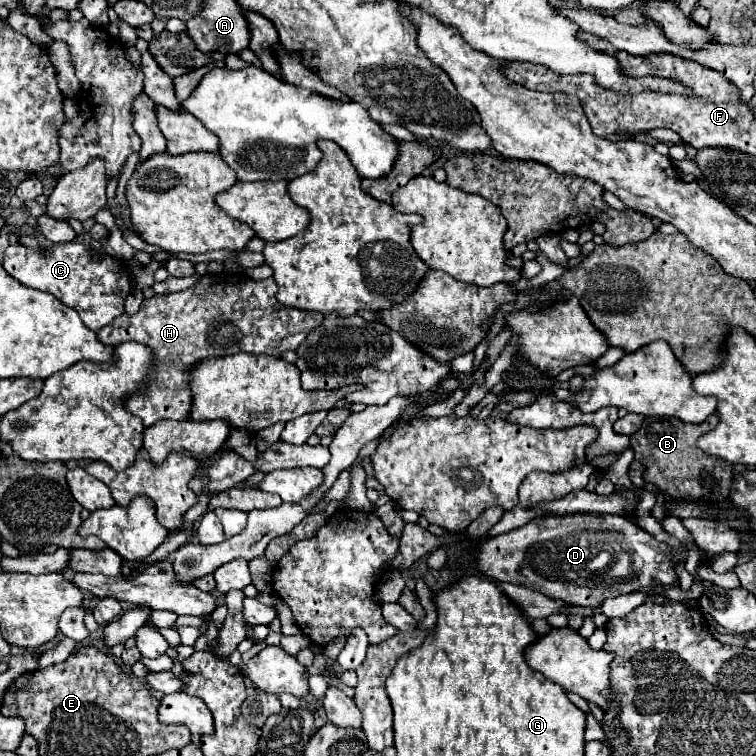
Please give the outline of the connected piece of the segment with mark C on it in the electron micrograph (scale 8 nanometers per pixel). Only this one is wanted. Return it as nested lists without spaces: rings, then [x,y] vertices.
[[[70,241],[36,253],[22,245],[12,245],[4,251],[4,269],[22,285],[48,291],[64,305],[76,309],[84,325],[92,331],[100,331],[104,325],[124,313],[124,301],[132,293],[134,283],[126,271],[122,259],[104,257],[100,261],[90,259],[90,247]]]

